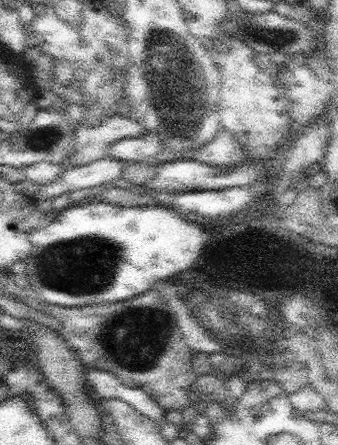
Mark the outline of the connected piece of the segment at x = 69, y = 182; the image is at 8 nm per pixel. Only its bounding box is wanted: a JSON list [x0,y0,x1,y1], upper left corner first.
[30,156,125,204]

